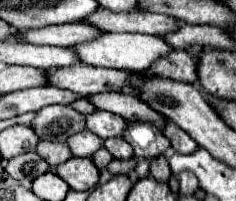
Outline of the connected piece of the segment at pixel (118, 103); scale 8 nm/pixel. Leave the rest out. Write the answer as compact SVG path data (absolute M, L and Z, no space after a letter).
M105 92L105 94L93 94L89 96L89 100L97 106L97 110L109 110L131 122L151 122L151 124L157 124L159 128L163 128L169 122L163 114L151 110L151 106L147 106L133 94Z

